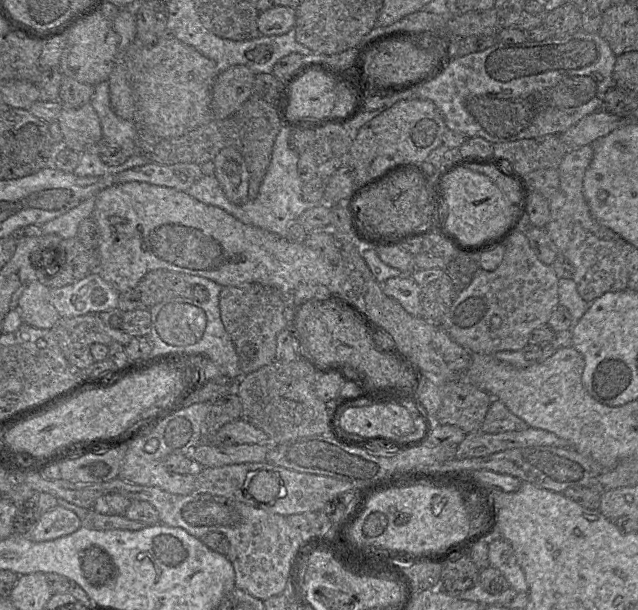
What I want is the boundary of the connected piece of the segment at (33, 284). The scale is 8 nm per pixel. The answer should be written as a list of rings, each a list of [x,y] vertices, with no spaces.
[[[31,279],[18,301],[22,321],[39,329],[52,329],[61,318],[53,305],[52,290],[45,281]]]

